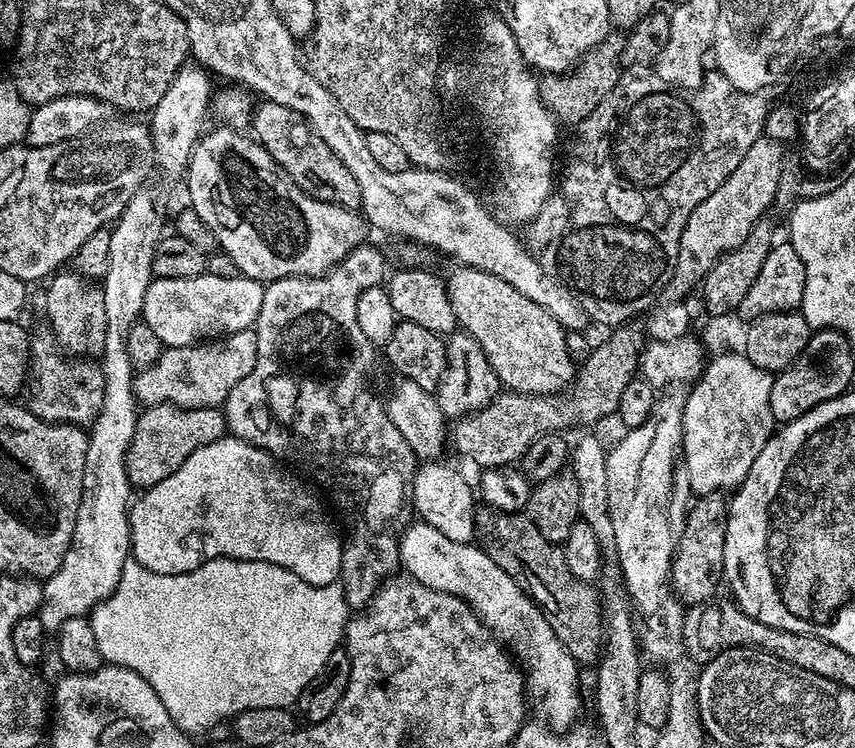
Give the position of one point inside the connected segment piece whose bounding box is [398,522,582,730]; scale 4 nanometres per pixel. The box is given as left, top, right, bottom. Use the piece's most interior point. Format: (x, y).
(553, 676)

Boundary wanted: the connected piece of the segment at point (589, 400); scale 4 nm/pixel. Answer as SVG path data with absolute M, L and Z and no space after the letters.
M629 322L626 324L622 324L611 329L612 332L608 337L605 338L601 344L597 343L595 347L593 347L592 352L588 356L588 359L583 361L579 365L578 371L575 374L575 379L571 383L570 387L560 392L557 395L544 395L544 396L531 396L530 394L526 394L525 392L510 392L507 390L501 391L500 394L493 398L491 402L487 406L482 409L478 409L476 412L472 412L466 416L457 419L455 423L451 425L450 428L450 444L453 448L456 447L458 451L461 452L464 456L469 456L470 459L473 460L474 463L477 464L477 469L487 470L490 468L508 468L509 466L515 465L517 462L520 462L523 456L526 454L528 447L540 436L542 435L550 435L552 433L563 433L566 429L564 428L576 428L579 424L592 424L595 420L600 420L603 416L612 416L618 410L618 401L622 398L623 391L626 390L626 386L630 384L630 382L634 379L637 379L638 369L640 366L640 356L644 353L644 346L646 343L646 332L643 327L635 328L635 323Z

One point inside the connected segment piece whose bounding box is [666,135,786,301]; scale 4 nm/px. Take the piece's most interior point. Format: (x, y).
(720, 223)

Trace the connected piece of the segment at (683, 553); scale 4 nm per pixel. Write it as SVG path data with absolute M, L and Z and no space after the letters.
M708 493L695 499L687 514L684 532L677 537L669 576L671 587L678 592L679 599L688 606L713 599L716 588L725 579L724 547L728 525L728 505L725 493Z

